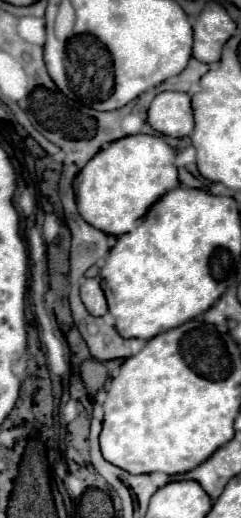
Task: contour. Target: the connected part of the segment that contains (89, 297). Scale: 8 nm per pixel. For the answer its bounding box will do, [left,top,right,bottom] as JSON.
[81,278,109,316]

